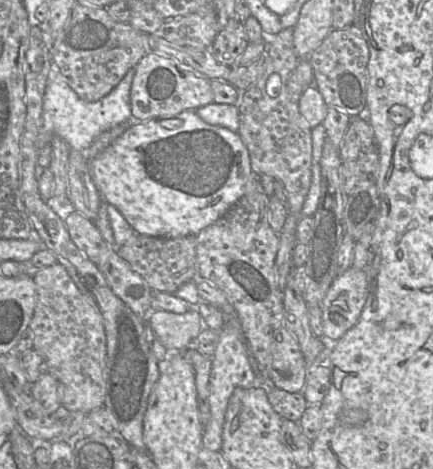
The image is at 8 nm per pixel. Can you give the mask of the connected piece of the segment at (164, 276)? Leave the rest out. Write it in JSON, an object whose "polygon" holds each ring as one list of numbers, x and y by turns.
{"polygon":[[138,234,117,252,152,291,175,293,184,284,197,279,196,246,196,236,162,238]]}

